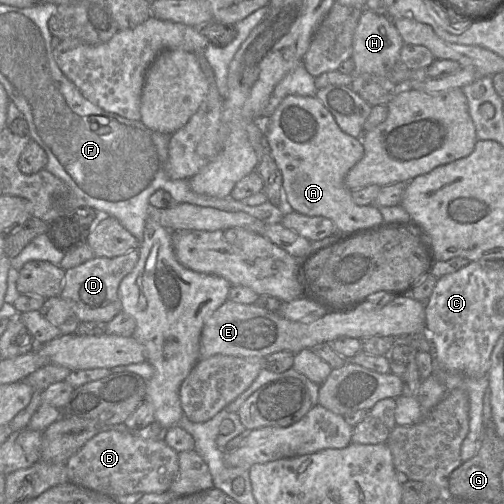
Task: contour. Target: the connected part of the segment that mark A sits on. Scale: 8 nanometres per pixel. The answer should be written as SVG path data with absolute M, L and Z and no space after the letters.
M286 96L266 120L264 136L281 171L286 201L294 212L328 218L337 232L387 225L375 205L357 205L344 182L349 170L364 156L361 138L344 133L316 96Z

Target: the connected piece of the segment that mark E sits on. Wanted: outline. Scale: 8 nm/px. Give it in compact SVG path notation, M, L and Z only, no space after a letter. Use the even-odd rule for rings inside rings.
M382 295L382 299L376 300L376 307L373 309L357 309L345 314L326 314L311 322L290 321L277 312L268 311L255 304L240 304L227 300L208 317L203 326L200 339L200 359L207 359L215 355L266 358L270 354L279 351L289 351L297 354L303 349L311 349L317 344L329 343L340 337L362 339L373 336L400 337L424 335L425 326L425 302L416 300L411 295L396 298L392 301L386 295Z

